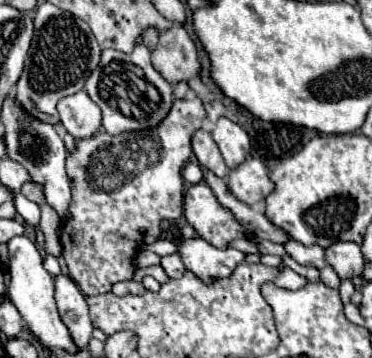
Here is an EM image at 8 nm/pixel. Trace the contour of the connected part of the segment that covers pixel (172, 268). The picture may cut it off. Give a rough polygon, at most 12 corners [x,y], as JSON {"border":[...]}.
{"border":[[179,254],[163,256],[161,266],[169,278],[185,272]]}

